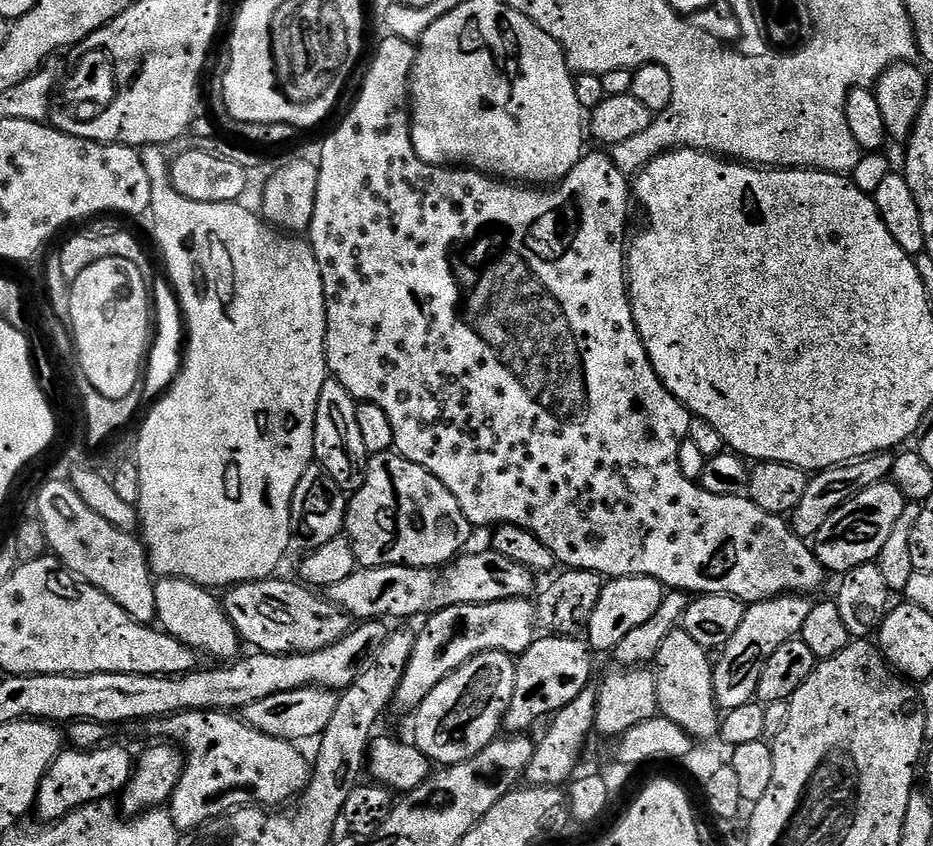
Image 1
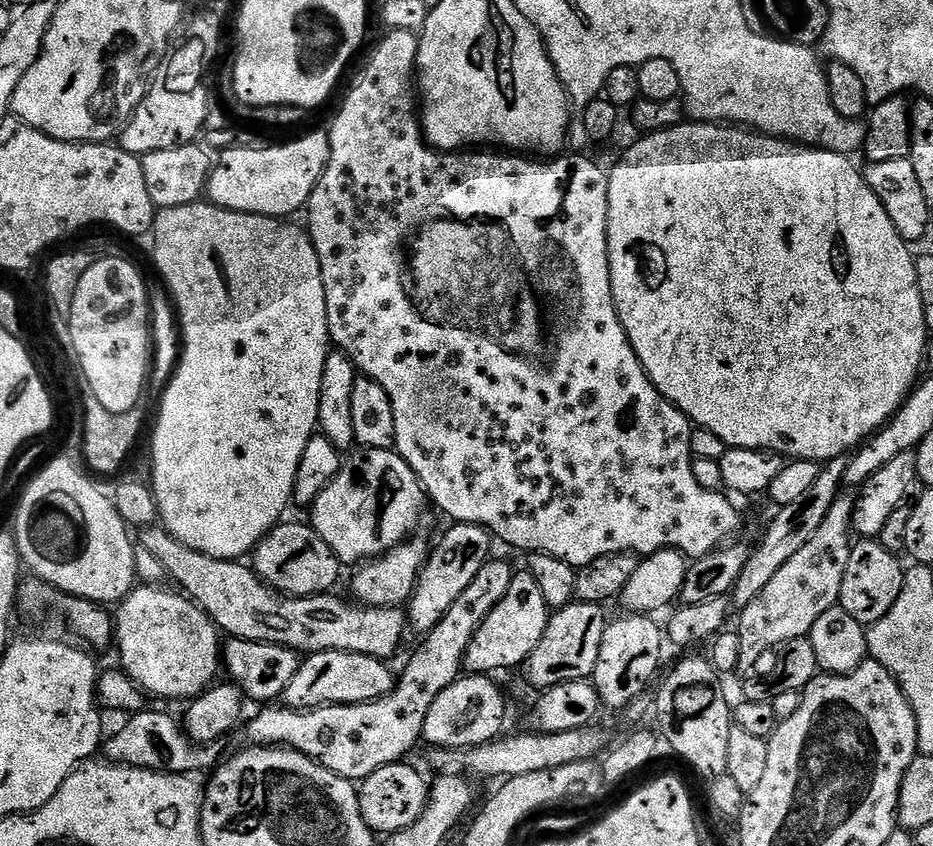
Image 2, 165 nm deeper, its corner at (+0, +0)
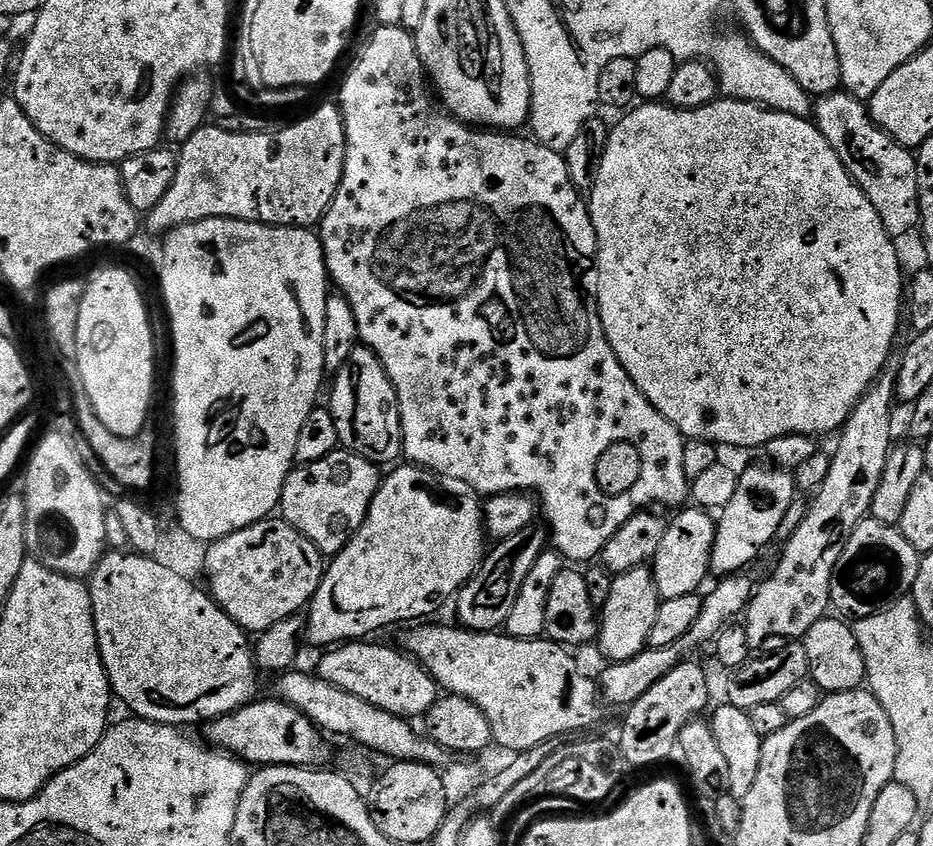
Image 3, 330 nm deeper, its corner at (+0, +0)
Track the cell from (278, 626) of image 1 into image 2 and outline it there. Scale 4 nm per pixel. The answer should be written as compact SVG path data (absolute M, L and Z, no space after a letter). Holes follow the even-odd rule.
M163 526L141 528L138 532L139 547L147 552L162 565L165 577L173 580L175 587L189 600L193 600L206 615L216 623L221 633L237 640L253 640L277 644L283 648L293 648L301 654L314 652L353 652L366 654L379 660L391 661L391 656L400 648L404 640L404 632L409 631L408 618L403 607L399 608L370 608L347 604L339 600L336 594L323 596L286 596L271 588L265 580L261 580L251 567L248 568L240 560L219 560L213 556L202 554L198 550L190 550L178 538L174 538Z

